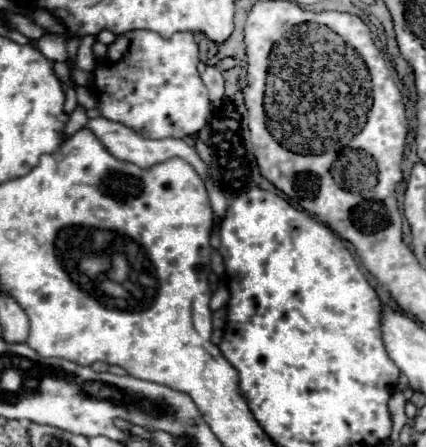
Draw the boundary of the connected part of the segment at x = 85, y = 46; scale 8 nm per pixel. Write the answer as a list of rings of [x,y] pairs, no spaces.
[[[84,36],[78,48],[78,56],[76,56],[76,64],[78,68],[88,72],[88,64],[94,64],[94,56],[92,56],[92,46],[96,44],[94,36]]]

